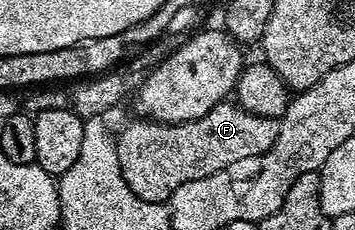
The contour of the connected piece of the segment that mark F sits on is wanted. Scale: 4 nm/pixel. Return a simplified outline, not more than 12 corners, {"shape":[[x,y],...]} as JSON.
{"shape":[[229,100],[115,138],[139,200],[266,154],[281,127]]}

